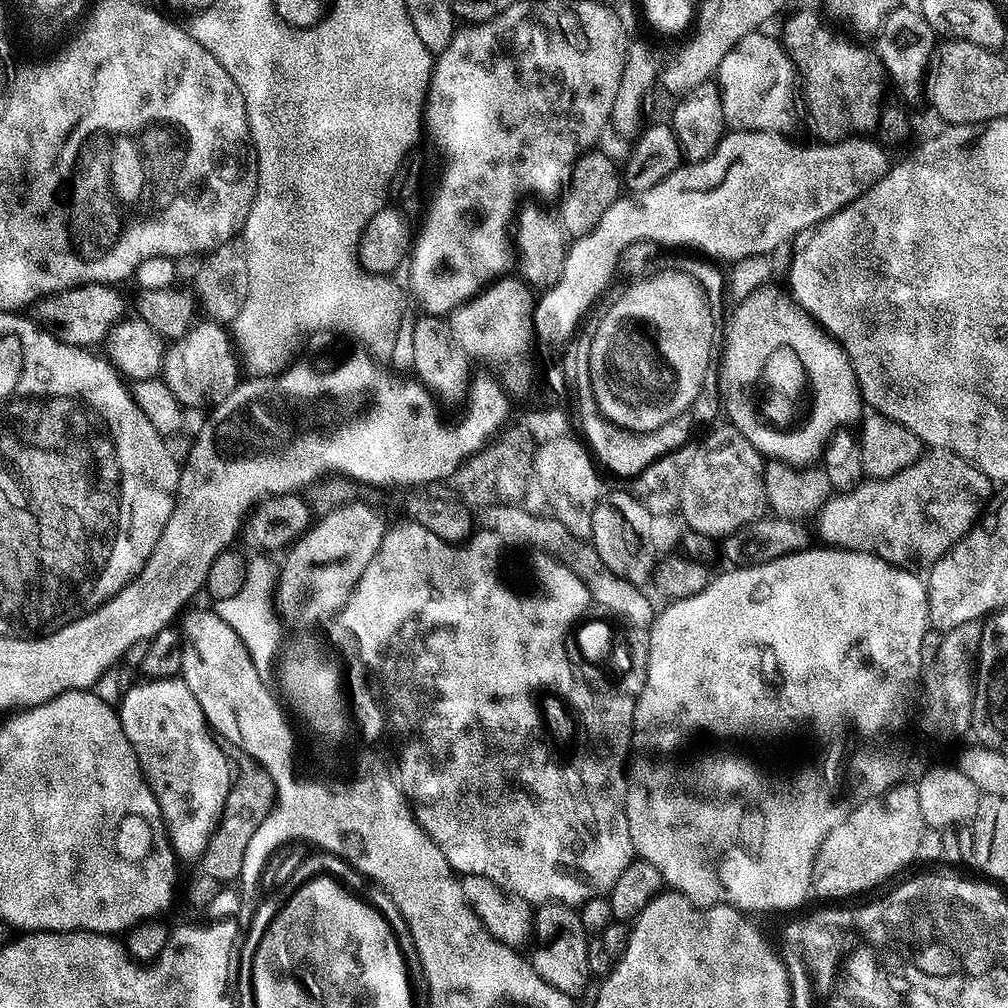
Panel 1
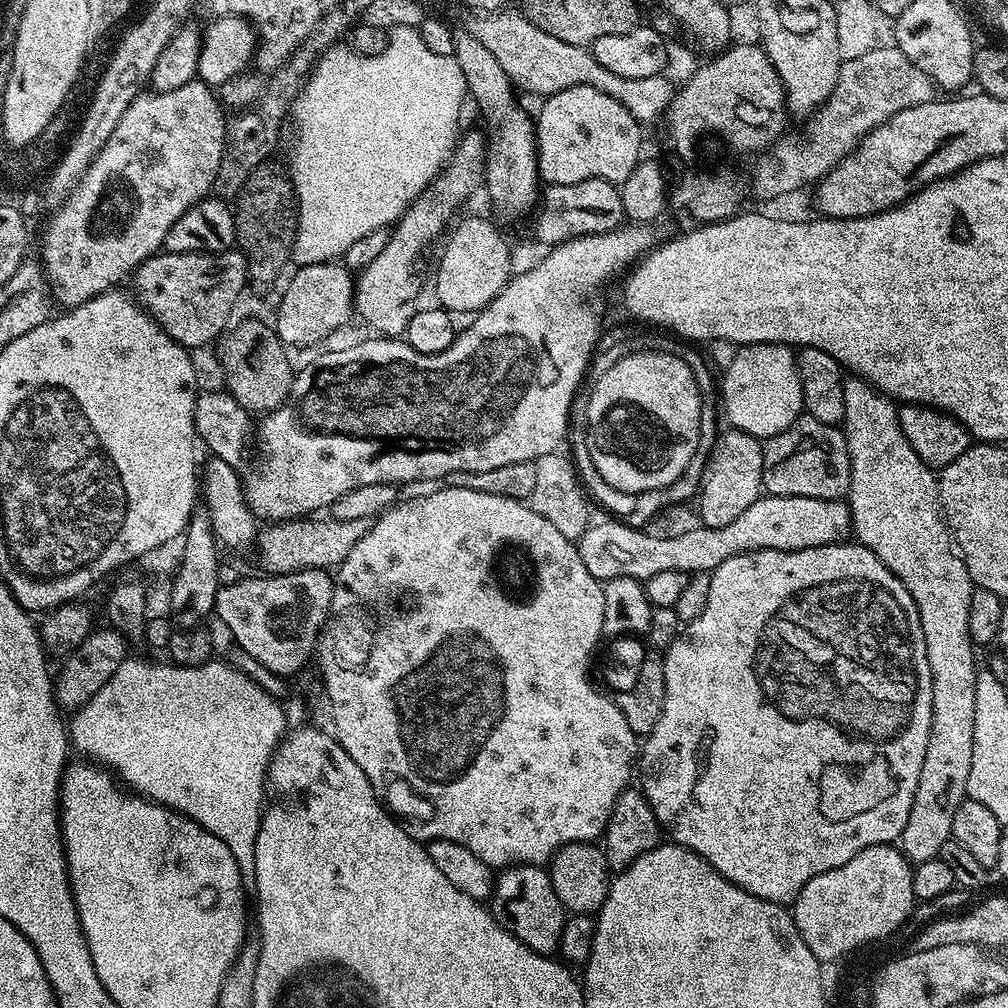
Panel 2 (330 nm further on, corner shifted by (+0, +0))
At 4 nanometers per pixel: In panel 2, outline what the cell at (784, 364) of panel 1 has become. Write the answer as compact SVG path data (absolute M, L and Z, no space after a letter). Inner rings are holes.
M745 344L737 347L734 354L734 362L730 362L728 368L723 369L722 372L722 412L728 415L727 423L733 428L742 430L746 434L751 436L759 436L761 438L767 438L778 434L782 430L786 430L786 426L790 426L790 422L794 422L804 412L804 399L802 398L802 382L800 381L800 375L798 374L798 366L796 365L796 352L793 351L789 345L786 344Z

